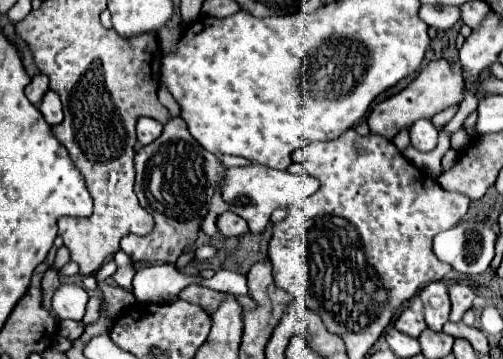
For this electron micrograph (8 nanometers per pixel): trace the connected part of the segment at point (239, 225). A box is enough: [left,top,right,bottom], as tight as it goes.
[218,210,248,236]

